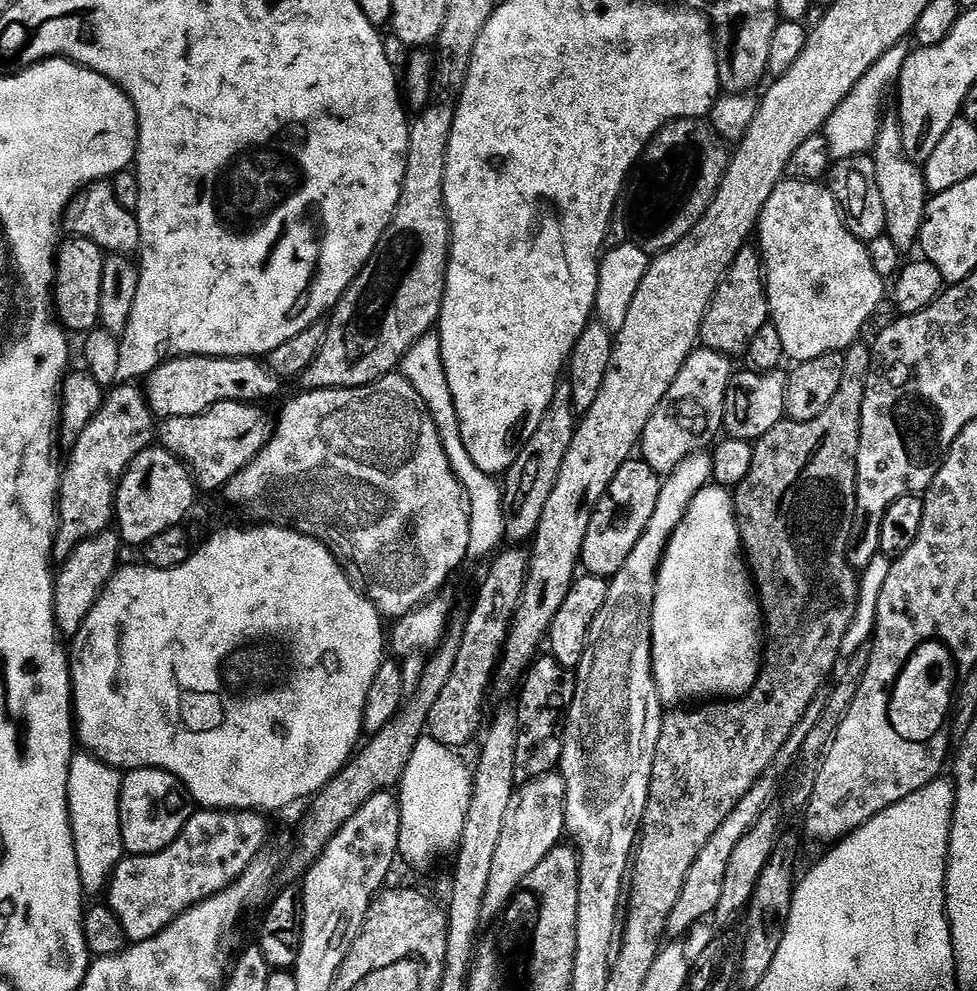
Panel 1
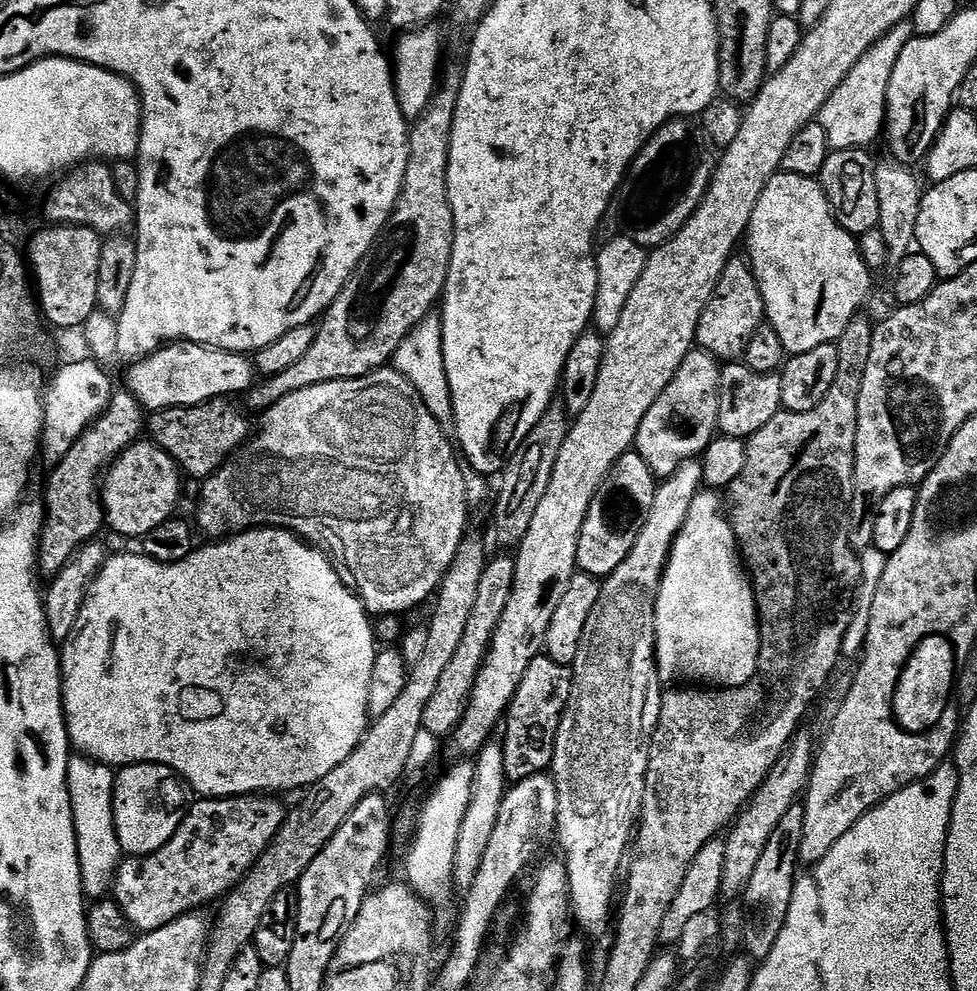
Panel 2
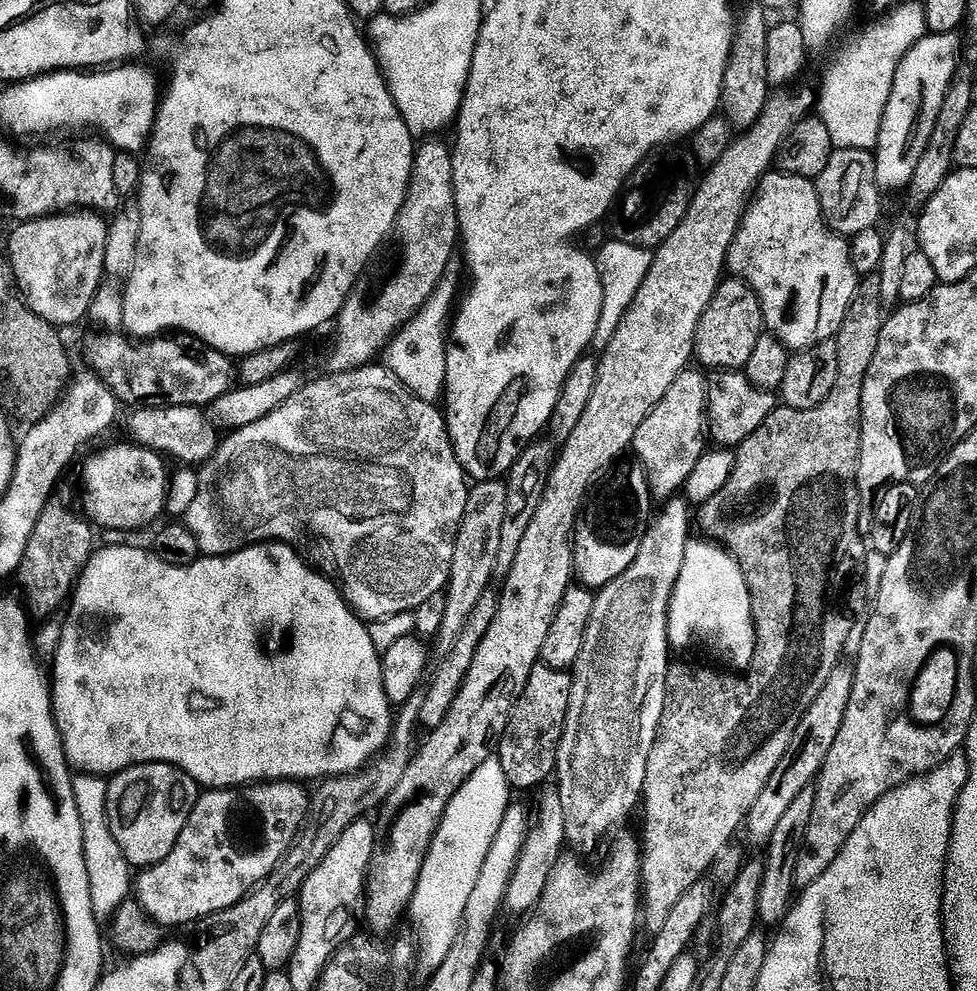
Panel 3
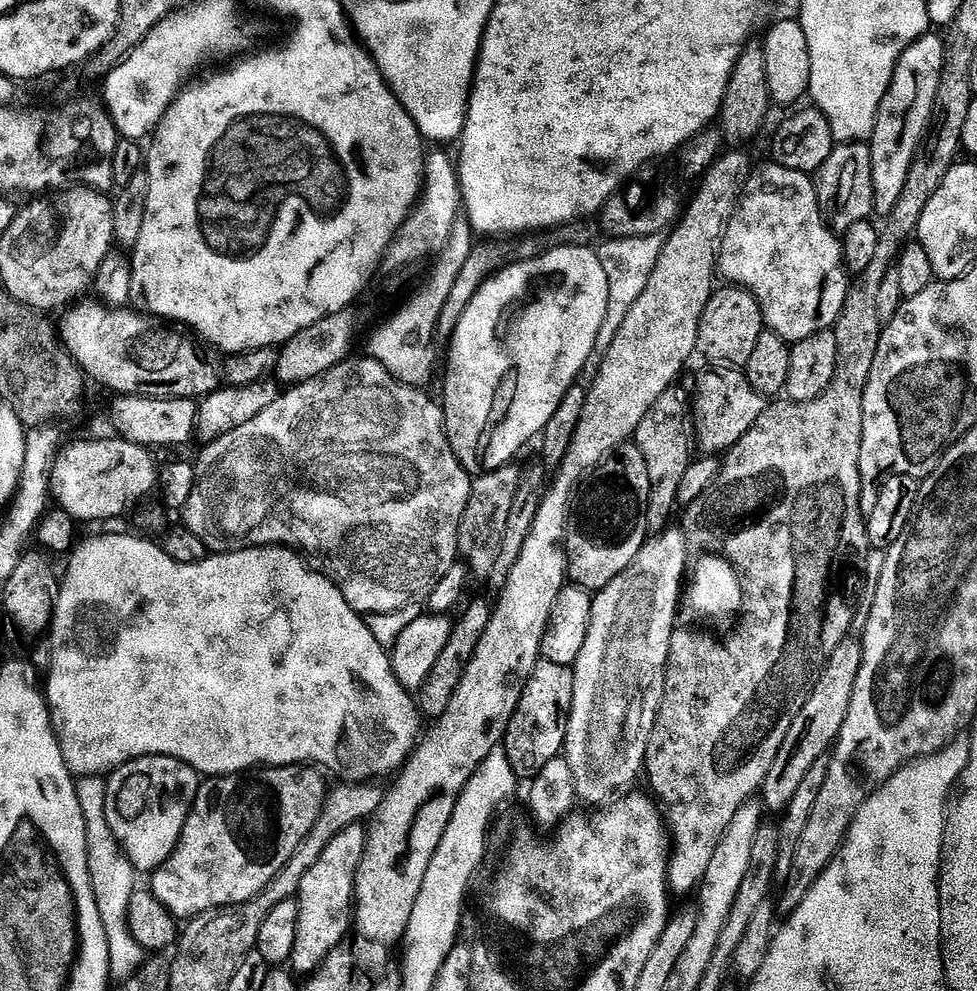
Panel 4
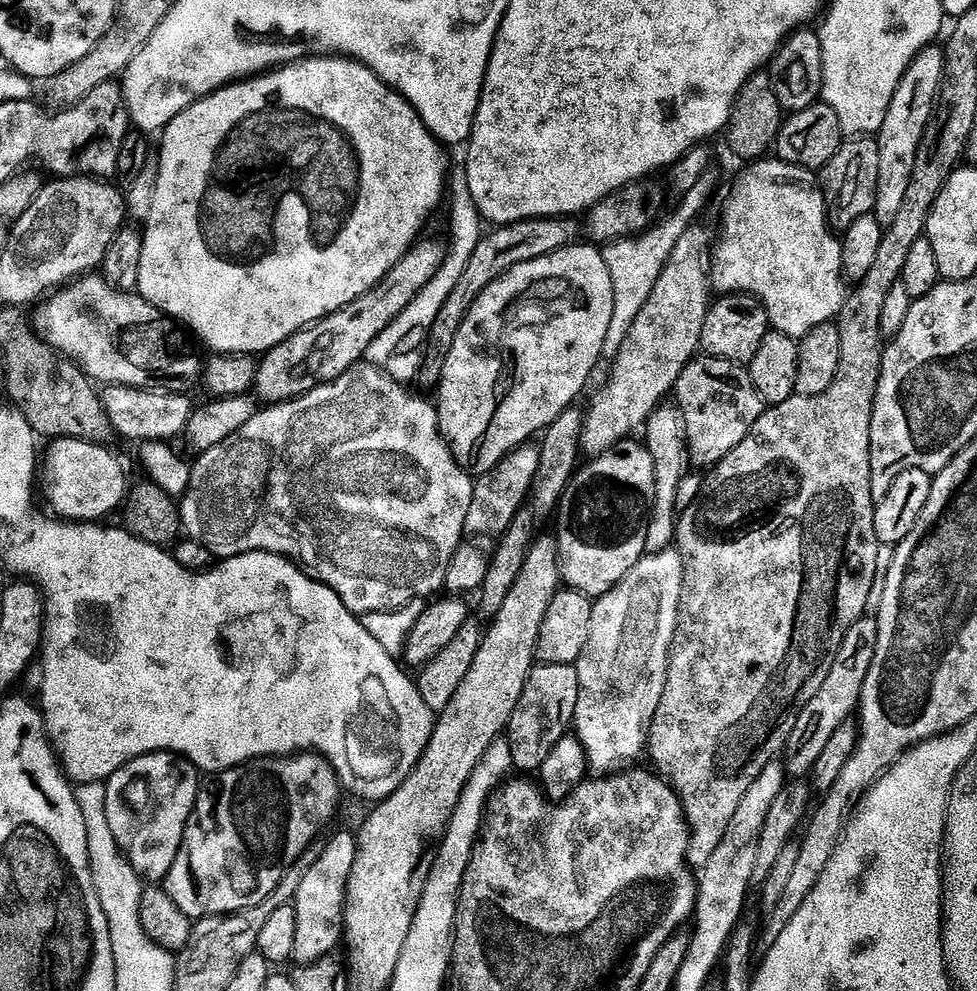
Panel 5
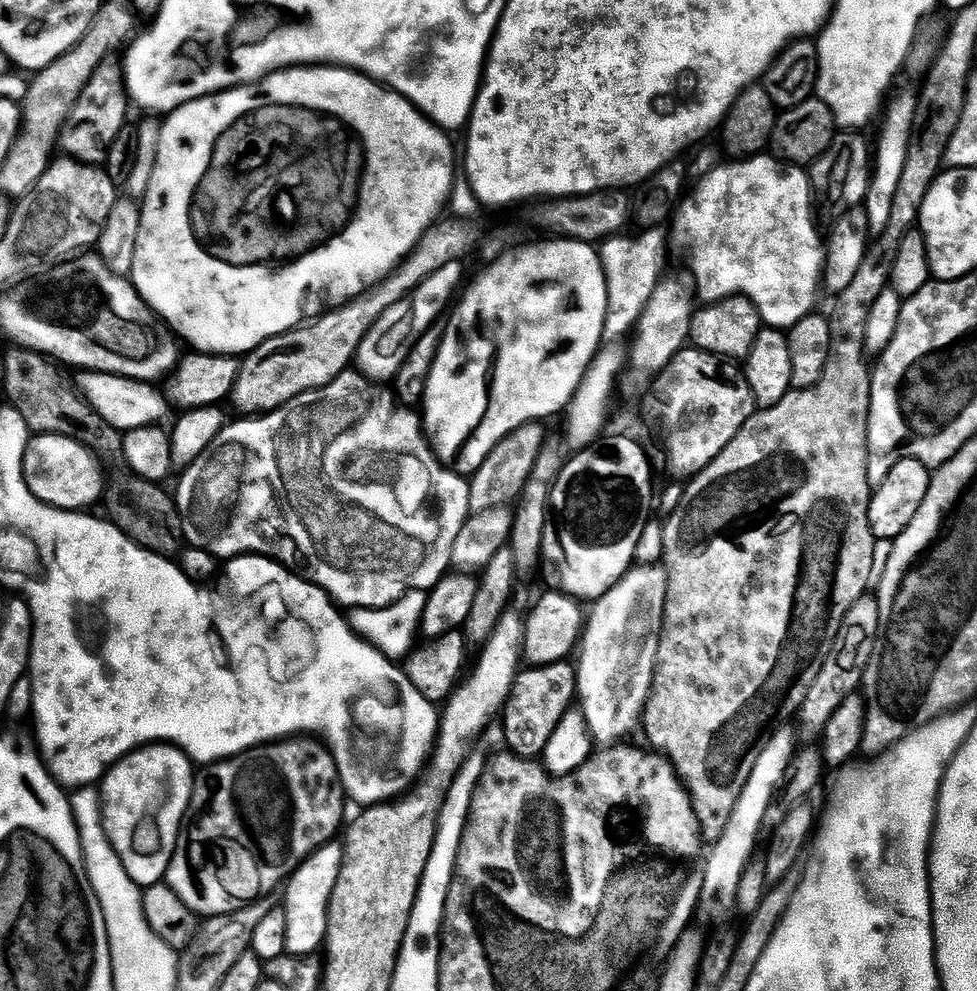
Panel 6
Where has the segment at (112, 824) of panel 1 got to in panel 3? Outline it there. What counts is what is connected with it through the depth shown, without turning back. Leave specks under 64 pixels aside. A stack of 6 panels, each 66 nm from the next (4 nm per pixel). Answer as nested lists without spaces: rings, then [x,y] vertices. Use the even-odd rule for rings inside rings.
[[[81,771],[72,777],[74,802],[78,802],[78,818],[82,818],[82,846],[86,858],[86,874],[90,878],[90,898],[97,914],[115,913],[134,888],[134,872],[124,857],[118,838],[110,828],[108,817],[108,780],[99,774]]]

